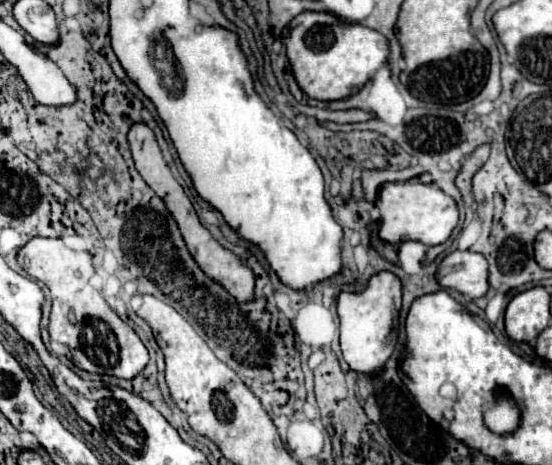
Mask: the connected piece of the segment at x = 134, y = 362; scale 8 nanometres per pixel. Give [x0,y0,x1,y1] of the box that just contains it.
[19,237,149,379]

